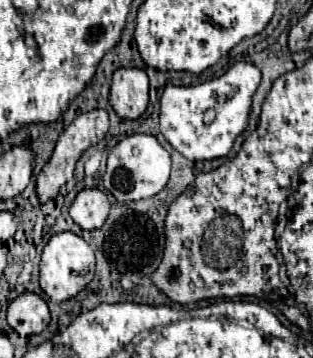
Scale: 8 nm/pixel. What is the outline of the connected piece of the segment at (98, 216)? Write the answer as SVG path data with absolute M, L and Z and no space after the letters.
M83 189L75 195L69 207L69 215L77 225L81 225L81 229L97 229L109 215L109 199L99 189Z

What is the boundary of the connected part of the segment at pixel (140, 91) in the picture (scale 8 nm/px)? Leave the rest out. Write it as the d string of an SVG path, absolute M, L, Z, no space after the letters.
M119 67L113 73L109 101L119 117L137 119L149 103L149 79L145 69Z

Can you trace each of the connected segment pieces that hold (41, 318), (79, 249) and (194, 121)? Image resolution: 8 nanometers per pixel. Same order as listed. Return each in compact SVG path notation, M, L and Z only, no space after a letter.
M25 291L9 303L7 321L21 337L29 337L29 335L41 333L47 327L49 307L45 299L39 297L37 293Z
M71 231L55 233L41 253L39 283L41 283L41 289L45 291L45 295L51 297L57 303L75 297L93 279L93 273L95 273L95 253L93 253L93 249L85 243L83 237L79 237Z
M235 61L225 75L193 87L167 85L160 98L159 123L165 139L193 161L225 157L235 139L247 129L251 99L259 87L261 71L247 61Z

